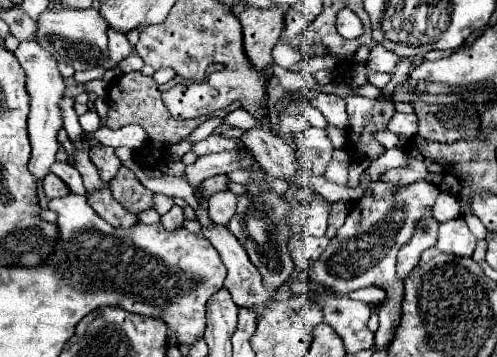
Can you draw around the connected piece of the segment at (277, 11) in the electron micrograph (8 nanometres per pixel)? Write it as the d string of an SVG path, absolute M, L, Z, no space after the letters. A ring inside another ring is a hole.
M279 5L269 9L245 7L239 13L239 21L243 25L243 45L249 61L265 71L273 61L271 49L283 29L283 9Z

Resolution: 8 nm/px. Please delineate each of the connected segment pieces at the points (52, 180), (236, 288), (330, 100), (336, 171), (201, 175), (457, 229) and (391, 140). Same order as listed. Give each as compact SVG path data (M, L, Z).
M49 173L43 179L43 189L45 189L45 195L49 199L53 199L53 197L65 197L69 193L69 189L65 187L65 183L57 175L53 175L53 173Z
M201 225L203 235L219 251L223 265L227 267L225 289L231 293L233 301L239 307L261 307L271 297L261 283L261 275L255 265L249 261L245 249L235 239L235 235L225 225Z
M299 91L301 95L307 95L309 103L317 107L331 125L335 125L341 131L349 131L349 115L345 111L345 101L335 95L325 95L317 91Z
M331 161L331 165L327 167L327 171L325 171L325 177L329 179L329 181L335 181L335 183L339 183L339 185L345 185L345 181L347 181L347 169L349 169L349 165L345 165L345 163L339 163L339 161Z
M223 151L223 153L211 153L199 157L193 165L185 169L185 181L195 189L201 191L201 183L207 177L219 175L219 173L231 173L239 169L239 151Z
M463 217L445 221L439 225L439 233L437 233L437 249L441 251L449 251L461 257L471 257L473 249L475 249L475 237L471 235L467 223Z
M388 129L377 132L374 137L386 149L391 149L399 145L406 147L409 144L409 140L400 140L397 135L391 133Z

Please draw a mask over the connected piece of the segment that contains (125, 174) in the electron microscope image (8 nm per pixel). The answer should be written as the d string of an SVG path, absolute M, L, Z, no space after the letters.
M121 167L115 179L109 181L111 195L131 213L139 213L153 207L153 193L141 185L141 181L127 167Z

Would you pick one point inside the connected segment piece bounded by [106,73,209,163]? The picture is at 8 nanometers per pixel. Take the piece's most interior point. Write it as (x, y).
(135, 98)

